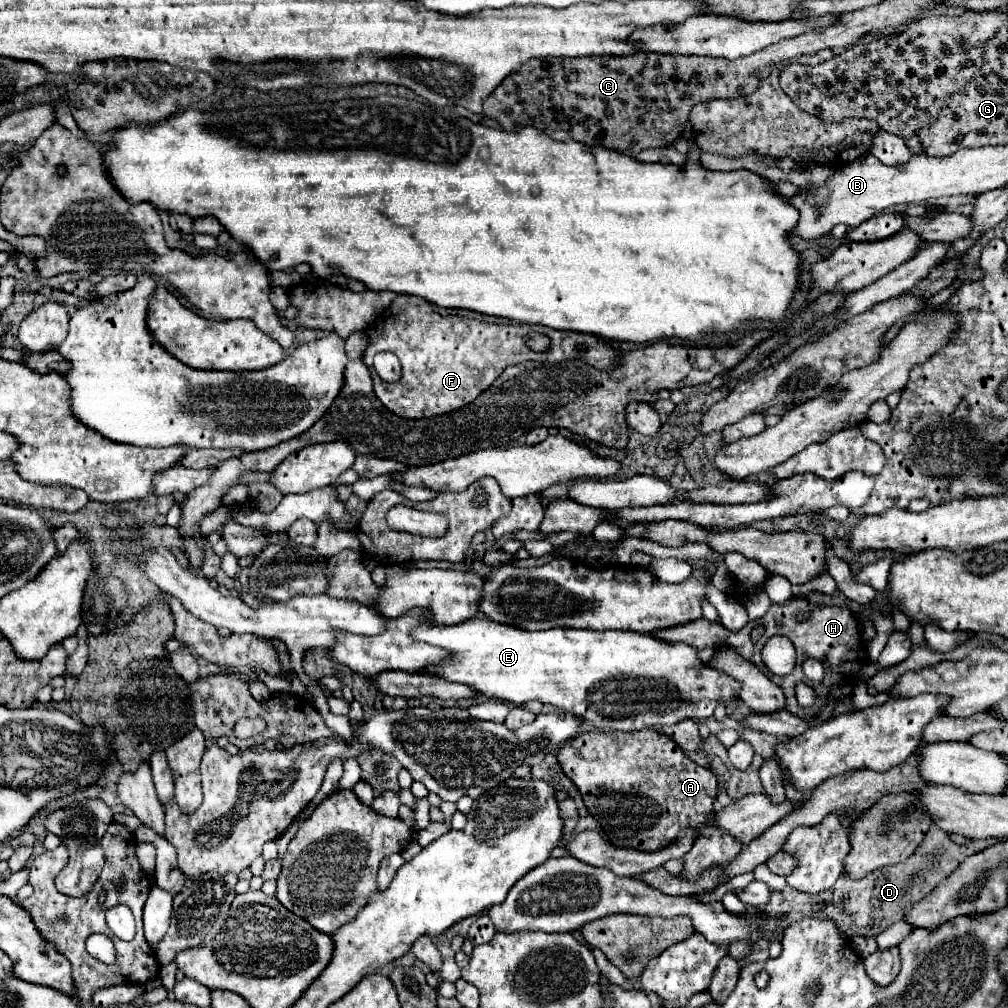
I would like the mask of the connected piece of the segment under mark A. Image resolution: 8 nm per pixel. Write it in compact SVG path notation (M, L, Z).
M636 730L636 732L584 732L572 740L568 740L556 754L558 766L562 772L572 780L572 784L582 794L582 800L588 808L588 812L598 820L602 830L606 832L608 840L616 844L618 848L636 848L642 852L654 852L664 846L668 846L680 830L684 828L700 828L700 836L688 856L684 856L684 872L680 876L688 880L696 880L700 872L704 872L710 866L726 864L728 860L734 860L742 848L742 844L736 844L732 836L726 832L720 832L720 828L712 828L712 802L716 800L718 782L716 776L704 768L686 758L686 754L664 734L656 730Z

